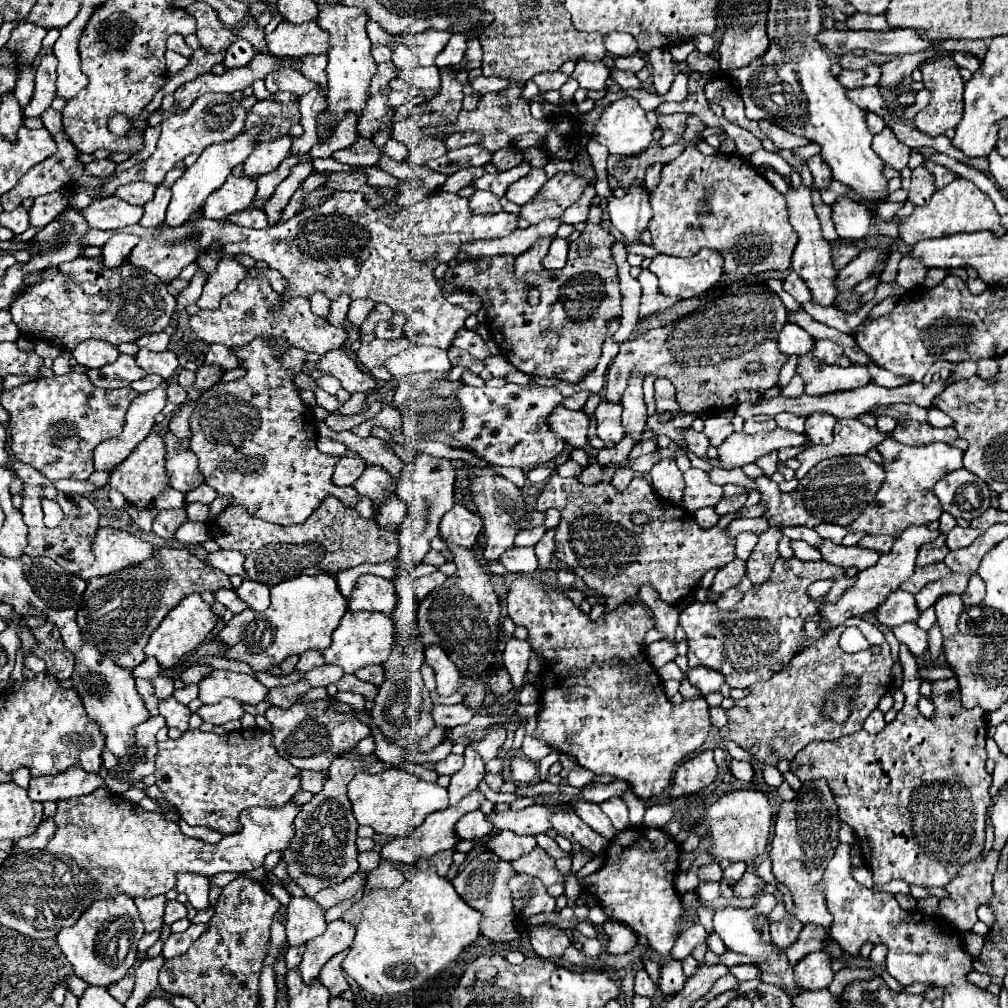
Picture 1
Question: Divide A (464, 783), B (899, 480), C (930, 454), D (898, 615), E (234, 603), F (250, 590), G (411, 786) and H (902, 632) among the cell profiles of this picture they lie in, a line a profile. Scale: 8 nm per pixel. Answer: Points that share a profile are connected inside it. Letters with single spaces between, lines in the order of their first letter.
A
B C
D
E
F
G
H

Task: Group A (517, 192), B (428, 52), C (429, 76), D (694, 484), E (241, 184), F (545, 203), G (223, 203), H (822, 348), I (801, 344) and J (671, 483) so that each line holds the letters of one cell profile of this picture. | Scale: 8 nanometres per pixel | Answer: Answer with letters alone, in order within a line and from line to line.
A
B
C
D
E G
F
H
I
J

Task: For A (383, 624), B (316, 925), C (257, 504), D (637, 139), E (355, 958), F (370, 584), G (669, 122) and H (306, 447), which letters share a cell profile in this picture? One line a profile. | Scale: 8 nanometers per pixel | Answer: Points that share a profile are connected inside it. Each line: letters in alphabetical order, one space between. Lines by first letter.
A
B
C H
D
E
F
G

